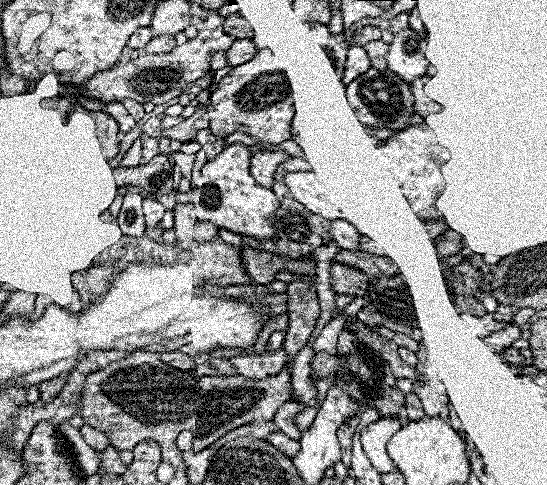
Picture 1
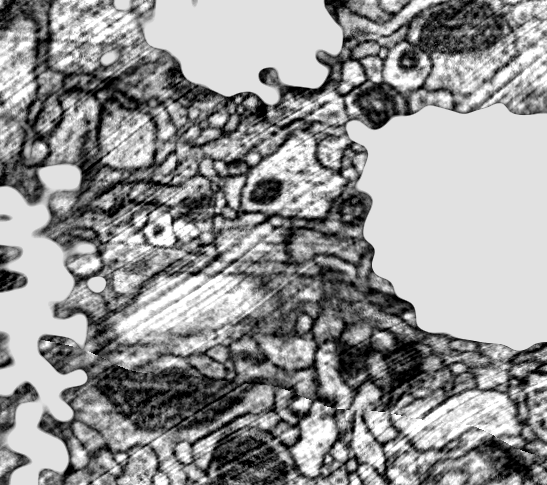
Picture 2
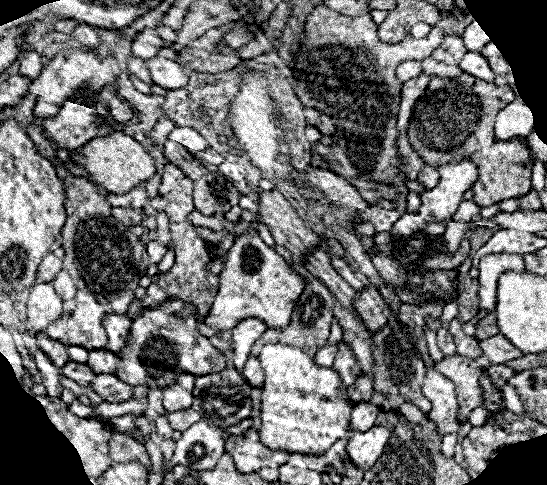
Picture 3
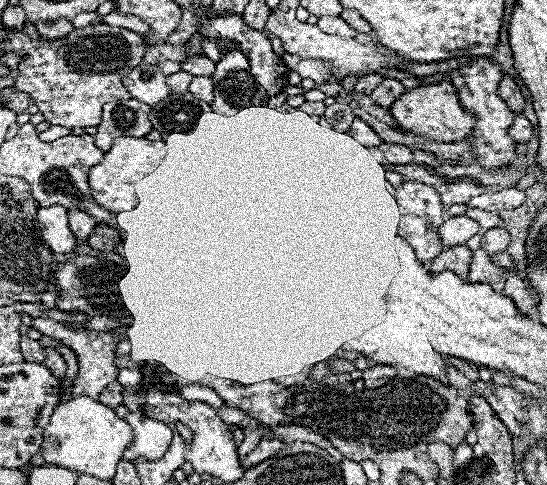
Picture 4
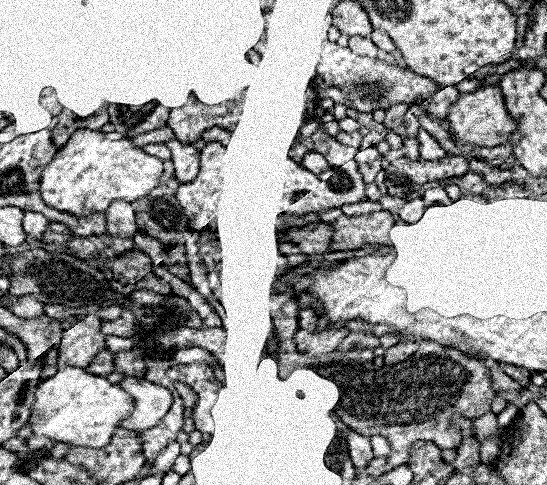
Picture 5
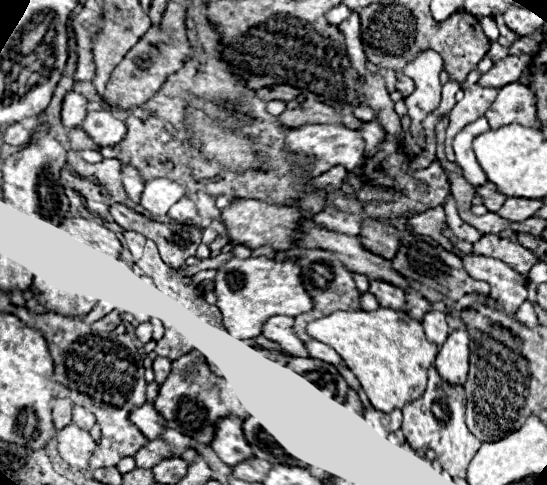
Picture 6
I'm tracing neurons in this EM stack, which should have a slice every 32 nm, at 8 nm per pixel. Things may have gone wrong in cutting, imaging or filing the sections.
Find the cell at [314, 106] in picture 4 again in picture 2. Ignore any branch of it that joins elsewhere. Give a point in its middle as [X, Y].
[212, 134]

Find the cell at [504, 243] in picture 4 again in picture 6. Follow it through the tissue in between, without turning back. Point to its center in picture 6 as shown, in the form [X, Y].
[73, 110]

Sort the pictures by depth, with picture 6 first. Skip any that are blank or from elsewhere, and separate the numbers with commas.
6, 3, 2, 1, 5, 4

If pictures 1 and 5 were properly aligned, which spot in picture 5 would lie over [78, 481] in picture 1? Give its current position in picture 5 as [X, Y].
[501, 469]

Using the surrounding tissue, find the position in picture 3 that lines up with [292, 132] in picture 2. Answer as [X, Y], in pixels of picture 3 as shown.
[206, 314]

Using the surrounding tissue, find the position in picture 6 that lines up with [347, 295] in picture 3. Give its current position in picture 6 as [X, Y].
[348, 244]

